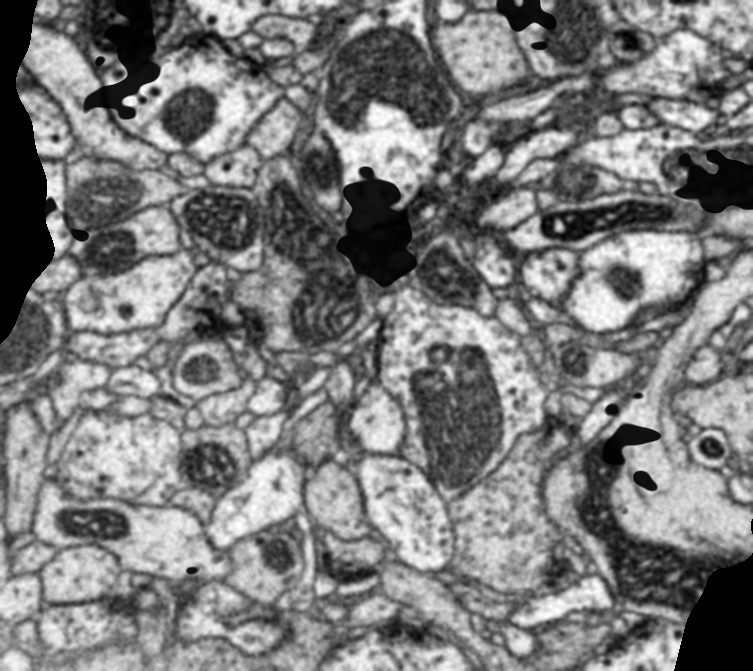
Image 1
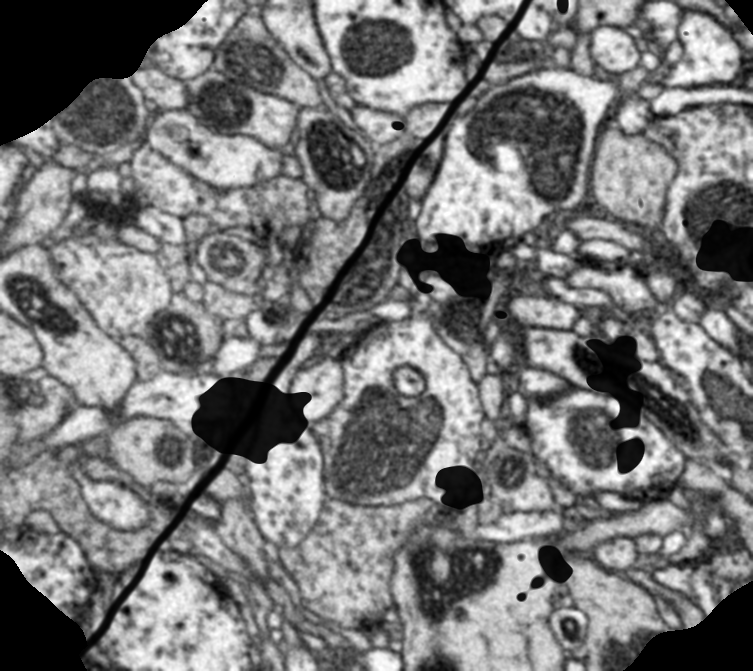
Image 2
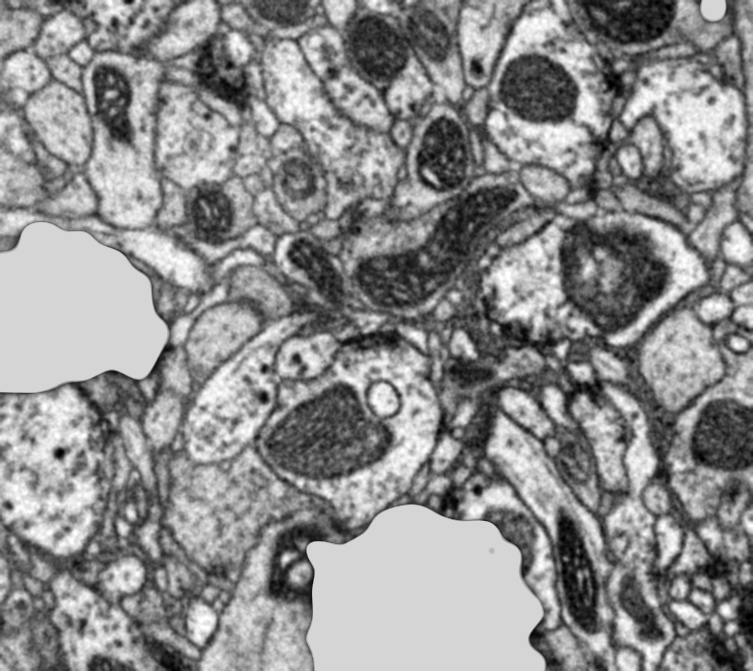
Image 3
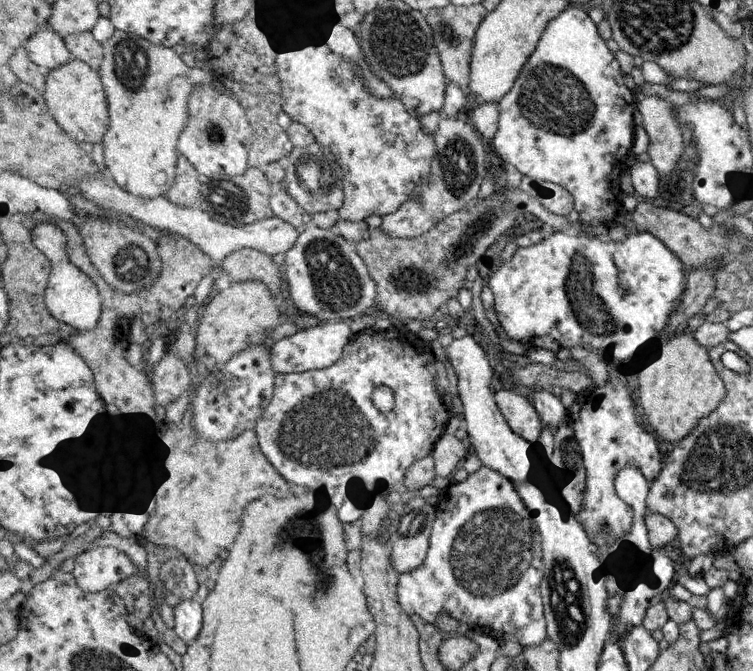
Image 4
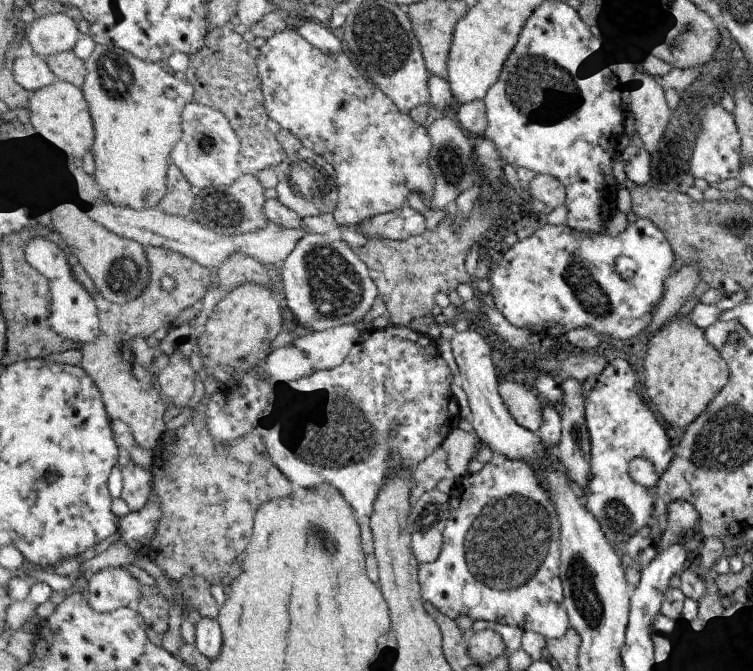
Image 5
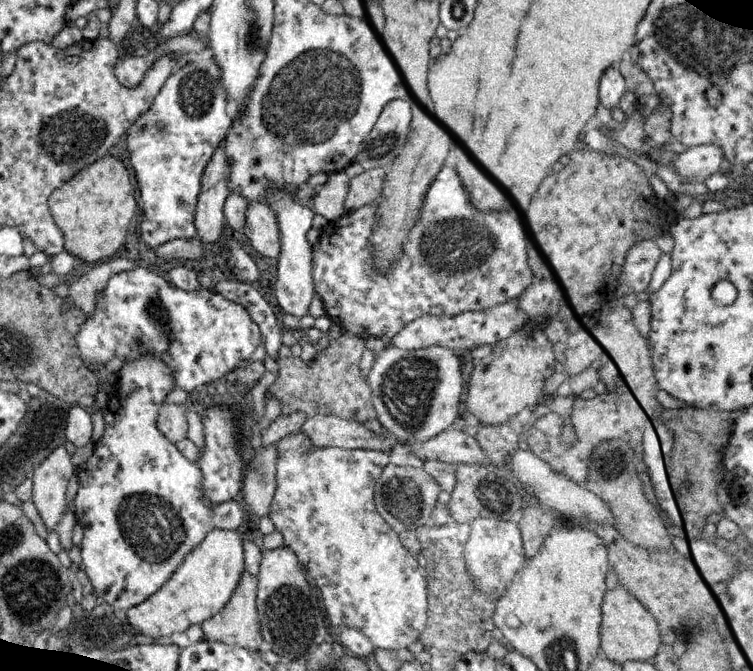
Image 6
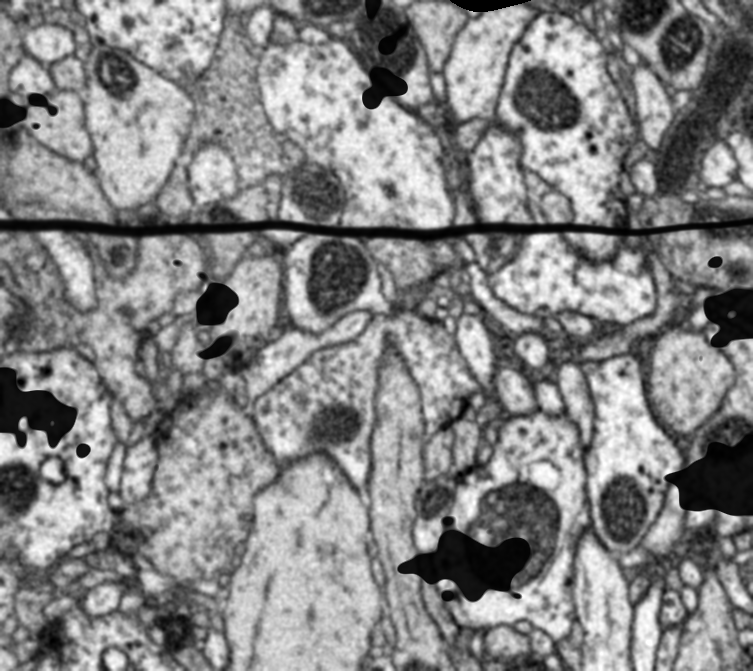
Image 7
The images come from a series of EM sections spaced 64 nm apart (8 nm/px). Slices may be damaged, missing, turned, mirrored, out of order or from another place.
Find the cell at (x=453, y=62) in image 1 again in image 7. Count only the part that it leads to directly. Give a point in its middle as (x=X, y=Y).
(x=688, y=380)

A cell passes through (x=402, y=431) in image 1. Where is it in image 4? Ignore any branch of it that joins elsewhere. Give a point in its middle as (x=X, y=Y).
(x=322, y=347)

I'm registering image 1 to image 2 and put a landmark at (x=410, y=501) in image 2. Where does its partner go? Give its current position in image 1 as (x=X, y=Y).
(x=513, y=444)

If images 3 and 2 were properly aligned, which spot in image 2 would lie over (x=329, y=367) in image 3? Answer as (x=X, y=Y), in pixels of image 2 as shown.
(x=345, y=381)

